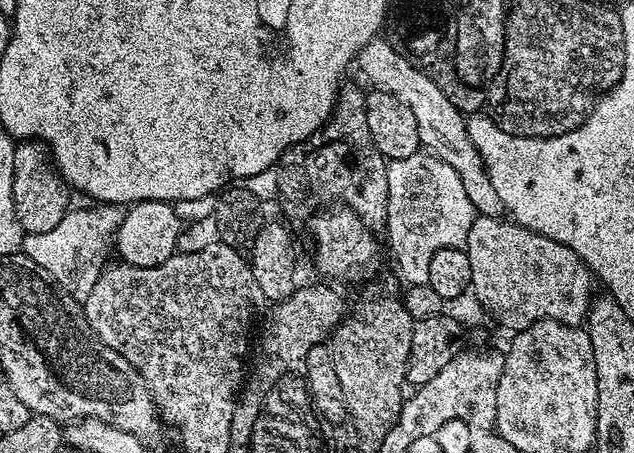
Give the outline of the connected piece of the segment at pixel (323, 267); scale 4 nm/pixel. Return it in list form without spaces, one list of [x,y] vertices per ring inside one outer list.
[[[336,203],[311,218],[312,233],[316,236],[316,269],[329,282],[368,281],[380,265],[380,245],[373,230],[360,222],[349,209]]]

